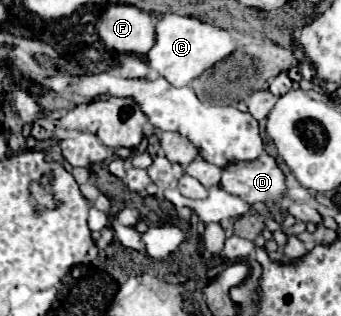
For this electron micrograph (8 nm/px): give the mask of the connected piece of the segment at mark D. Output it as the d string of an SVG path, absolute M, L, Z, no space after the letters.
M262 153L254 161L238 161L224 167L220 187L250 205L274 203L286 195L286 175L274 157Z

